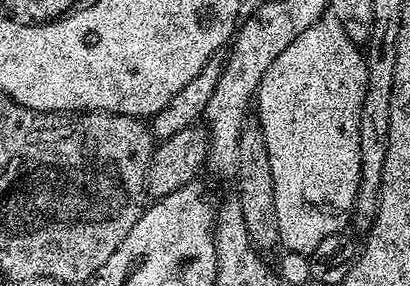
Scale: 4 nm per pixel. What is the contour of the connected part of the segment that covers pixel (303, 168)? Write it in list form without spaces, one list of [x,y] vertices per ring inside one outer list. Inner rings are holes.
[[[325,16],[314,24],[310,24],[310,28],[306,28],[306,32],[302,32],[302,36],[298,36],[298,40],[294,40],[294,44],[290,44],[290,48],[286,48],[286,52],[282,52],[282,56],[278,56],[278,60],[274,60],[274,64],[270,64],[266,76],[262,76],[260,89],[256,91],[254,99],[254,110],[255,113],[256,110],[260,113],[258,125],[266,140],[266,152],[270,152],[270,168],[274,172],[274,209],[278,211],[280,246],[285,251],[293,250],[299,254],[311,256],[314,248],[318,248],[318,244],[322,244],[322,240],[326,240],[329,232],[347,231],[349,229],[348,221],[353,221],[356,193],[360,183],[358,128],[367,83],[368,69],[366,68],[363,49],[357,42],[350,40],[350,36],[346,36],[346,28],[342,28],[342,24],[338,24],[338,20],[331,16]]]

